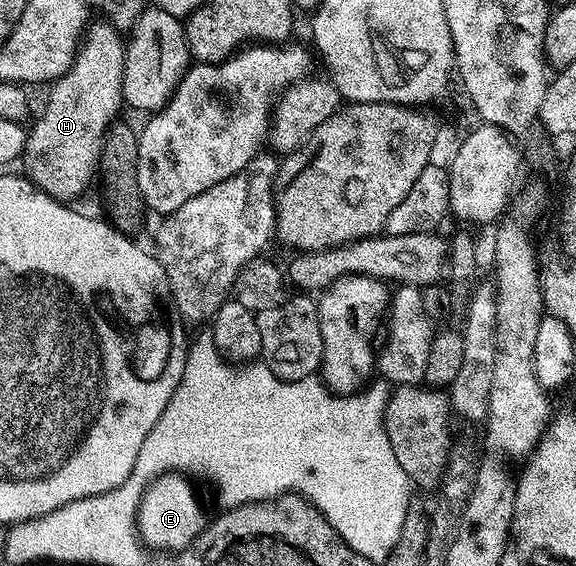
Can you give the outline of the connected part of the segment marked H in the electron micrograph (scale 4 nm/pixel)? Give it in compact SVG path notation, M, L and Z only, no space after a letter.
M99 17L86 27L69 69L53 80L50 96L42 107L42 116L30 127L21 162L26 162L25 174L44 193L59 201L74 201L86 191L86 186L99 170L102 142L106 130L115 122L118 110L123 110L122 78L126 45L123 32L105 18Z

